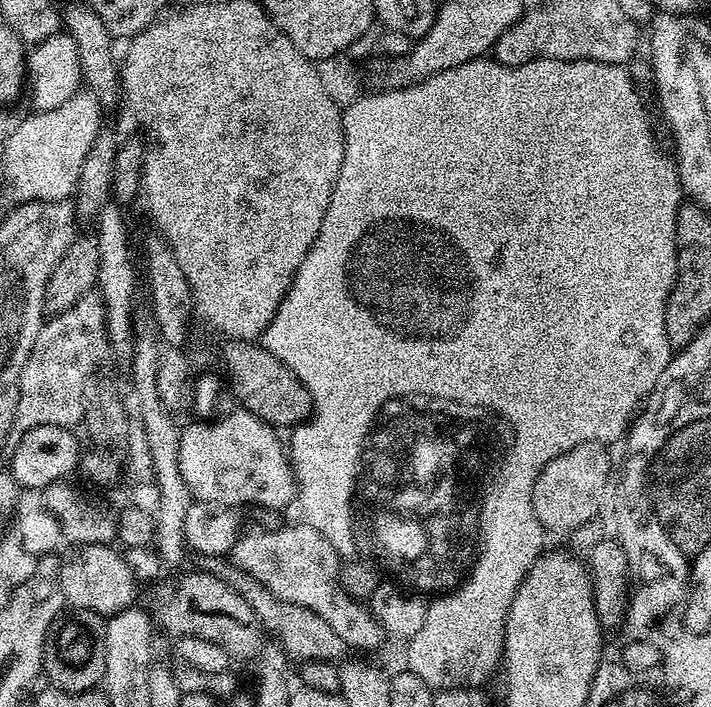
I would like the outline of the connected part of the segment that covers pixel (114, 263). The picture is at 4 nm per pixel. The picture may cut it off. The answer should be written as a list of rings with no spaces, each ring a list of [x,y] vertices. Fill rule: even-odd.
[[[110,202],[96,218],[98,223],[98,234],[95,241],[99,248],[98,262],[98,295],[104,301],[106,313],[106,323],[108,325],[108,339],[113,345],[127,345],[131,341],[132,335],[132,316],[128,307],[132,304],[132,283],[136,276],[132,273],[132,256],[130,254],[130,240],[128,238],[128,228],[122,216],[121,205]]]

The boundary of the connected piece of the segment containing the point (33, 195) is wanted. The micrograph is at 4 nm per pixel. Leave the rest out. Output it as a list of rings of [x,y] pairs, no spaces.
[[[81,90],[75,92],[62,106],[47,107],[33,111],[33,116],[24,116],[20,125],[3,141],[4,148],[4,184],[13,196],[13,201],[27,202],[29,200],[66,200],[75,193],[78,174],[82,170],[82,161],[96,135],[102,130],[100,115],[102,109],[100,99],[93,92]]]

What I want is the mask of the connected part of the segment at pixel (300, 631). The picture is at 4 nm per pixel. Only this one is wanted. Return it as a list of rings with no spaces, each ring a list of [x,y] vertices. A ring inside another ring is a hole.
[[[228,566],[228,569],[222,572],[222,576],[235,592],[242,594],[242,598],[246,598],[250,610],[260,621],[261,629],[265,633],[273,632],[277,636],[273,637],[283,648],[285,656],[296,662],[305,660],[340,662],[345,659],[346,645],[342,642],[342,638],[338,638],[338,634],[334,634],[330,622],[326,622],[326,618],[322,618],[322,614],[314,614],[314,610],[310,610],[306,606],[288,604],[286,601],[278,599],[274,594],[270,594],[270,590],[266,590],[266,586],[259,584],[253,576],[247,576],[245,572],[241,572],[235,566]]]

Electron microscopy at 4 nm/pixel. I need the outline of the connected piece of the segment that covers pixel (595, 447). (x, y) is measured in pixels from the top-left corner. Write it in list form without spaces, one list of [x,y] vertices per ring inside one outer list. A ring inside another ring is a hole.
[[[591,440],[558,454],[538,474],[534,482],[532,505],[538,522],[549,533],[572,532],[583,524],[588,524],[600,512],[604,504],[604,495],[609,495],[608,479],[613,479],[612,460],[603,443]]]

